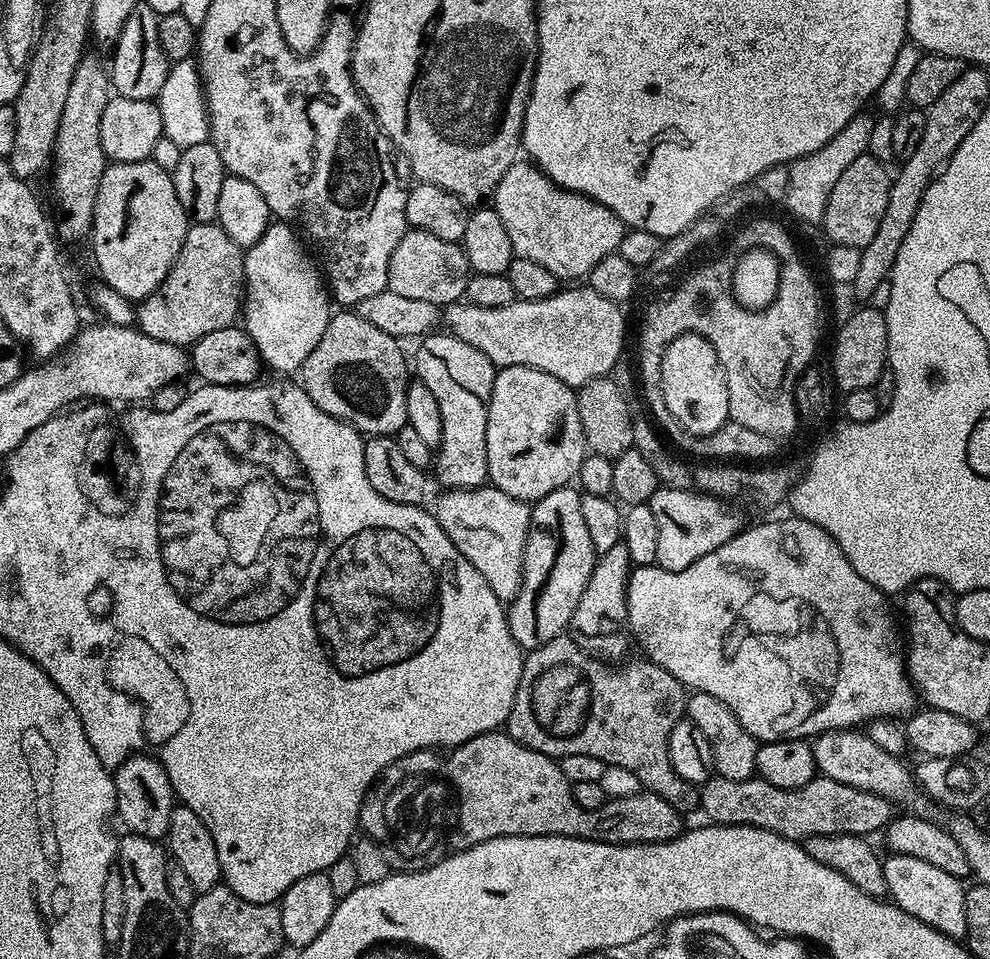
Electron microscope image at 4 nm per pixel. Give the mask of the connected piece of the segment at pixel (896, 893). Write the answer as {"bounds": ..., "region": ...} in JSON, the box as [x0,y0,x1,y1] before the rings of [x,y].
{"bounds":[883,854,966,941],"region":[[[888,854],[883,857],[886,886],[891,903],[897,904],[906,914],[926,922],[934,930],[949,936],[951,940],[963,941],[966,937],[966,891],[961,877],[946,874],[922,858],[910,858],[906,854]]]}

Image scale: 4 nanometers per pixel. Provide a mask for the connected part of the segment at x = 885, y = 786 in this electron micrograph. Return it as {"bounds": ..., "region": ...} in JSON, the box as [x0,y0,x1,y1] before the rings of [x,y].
{"bounds":[812,730,930,817],"region":[[[845,730],[842,732],[824,732],[815,737],[812,744],[816,771],[821,776],[834,782],[842,782],[846,786],[854,786],[858,790],[866,790],[878,794],[884,800],[890,800],[911,815],[927,817],[930,801],[920,790],[919,784],[911,767],[907,768],[899,756],[886,754],[882,746],[874,746],[870,738],[860,730]]]}

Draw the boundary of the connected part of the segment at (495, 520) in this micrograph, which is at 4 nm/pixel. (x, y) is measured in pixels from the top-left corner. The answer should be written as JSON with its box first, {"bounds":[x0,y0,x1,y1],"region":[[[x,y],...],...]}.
{"bounds":[434,486,533,602],"region":[[[485,486],[482,488],[453,488],[439,493],[440,501],[434,507],[435,523],[442,526],[442,530],[450,538],[452,547],[460,551],[468,562],[474,566],[478,574],[490,586],[493,596],[502,602],[511,602],[518,594],[522,582],[522,566],[524,565],[524,547],[528,537],[528,527],[532,525],[533,509],[525,501],[510,498],[502,490]]]}

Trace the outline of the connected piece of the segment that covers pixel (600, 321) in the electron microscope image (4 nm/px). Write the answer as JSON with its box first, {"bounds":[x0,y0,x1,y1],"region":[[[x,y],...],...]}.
{"bounds":[442,286,624,390],"region":[[[568,286],[565,290],[558,290],[553,296],[547,296],[541,300],[521,300],[516,299],[510,306],[498,306],[497,308],[487,308],[486,306],[474,306],[467,302],[457,302],[447,305],[442,312],[442,320],[446,325],[447,331],[451,335],[457,336],[462,342],[466,342],[469,346],[474,346],[474,350],[482,350],[482,354],[486,354],[486,358],[490,358],[490,362],[495,364],[497,369],[509,368],[510,366],[530,366],[534,370],[542,370],[546,374],[550,374],[554,378],[558,378],[558,382],[567,384],[573,390],[579,390],[583,384],[590,382],[599,376],[607,376],[613,370],[612,367],[620,360],[620,351],[624,348],[624,308],[619,303],[611,301],[609,298],[602,297],[589,286]]]}

